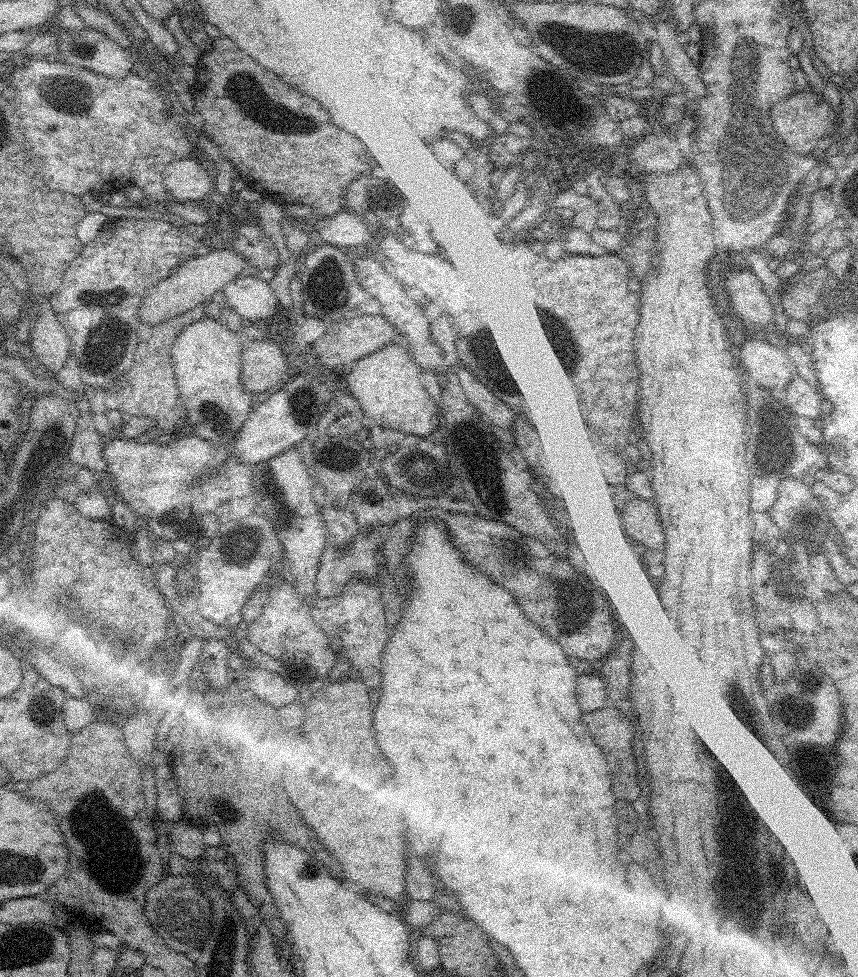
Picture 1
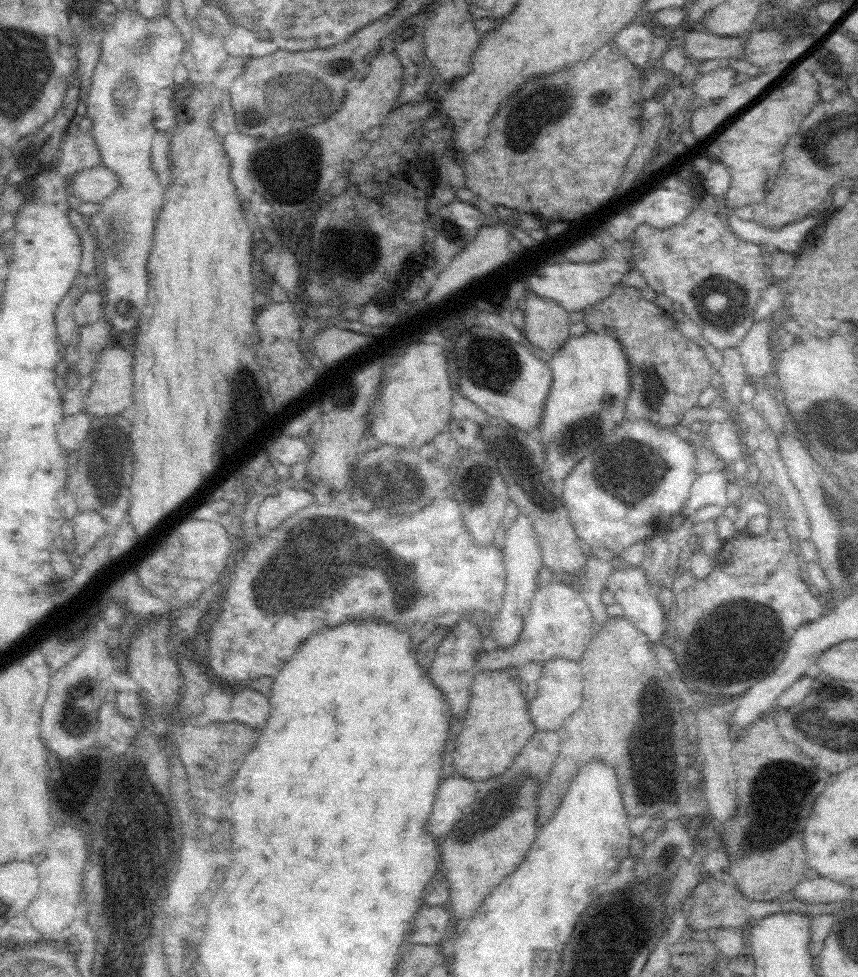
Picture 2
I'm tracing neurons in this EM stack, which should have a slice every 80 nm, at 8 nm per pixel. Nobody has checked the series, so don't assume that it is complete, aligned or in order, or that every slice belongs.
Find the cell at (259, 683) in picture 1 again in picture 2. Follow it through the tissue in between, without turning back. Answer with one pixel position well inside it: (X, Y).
(559, 691)

